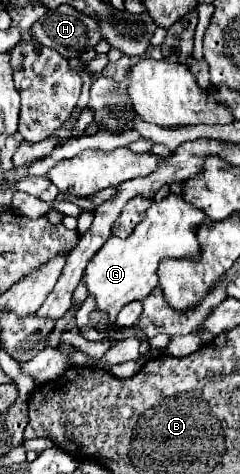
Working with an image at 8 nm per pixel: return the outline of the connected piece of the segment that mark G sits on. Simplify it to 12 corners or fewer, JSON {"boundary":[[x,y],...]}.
{"boundary":[[181,195],[153,201],[127,239],[85,269],[97,309],[157,287],[161,259],[201,259],[205,213]]}

